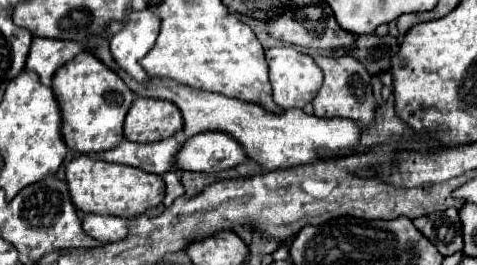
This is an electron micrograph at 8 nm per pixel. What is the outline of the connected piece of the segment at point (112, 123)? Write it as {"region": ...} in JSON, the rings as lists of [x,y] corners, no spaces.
{"region":[[[80,53],[54,73],[52,91],[62,111],[62,137],[66,145],[78,153],[104,153],[120,145],[124,139],[124,117],[134,101],[134,93],[120,75],[106,67],[96,55]]]}

